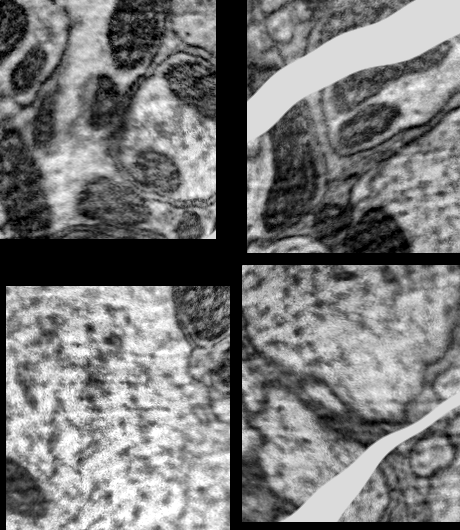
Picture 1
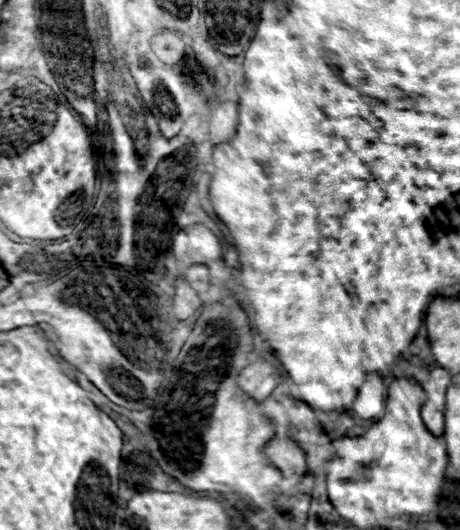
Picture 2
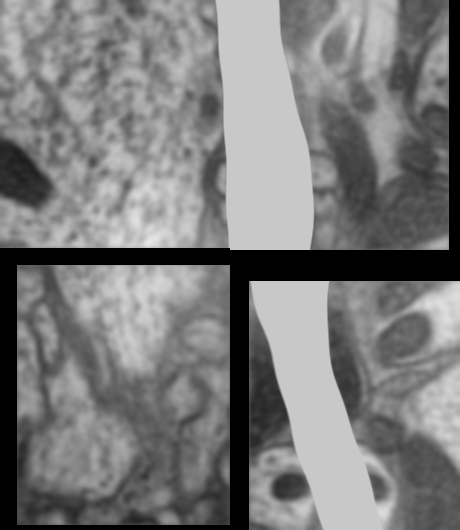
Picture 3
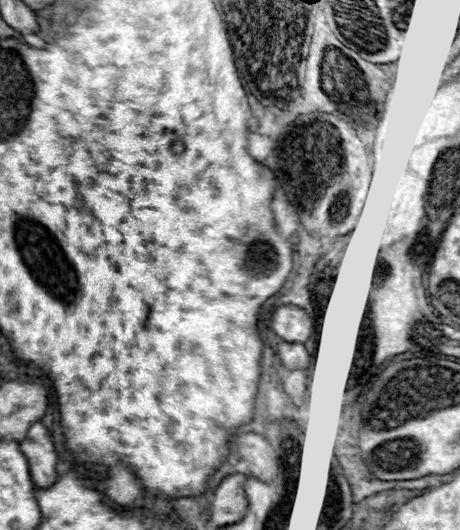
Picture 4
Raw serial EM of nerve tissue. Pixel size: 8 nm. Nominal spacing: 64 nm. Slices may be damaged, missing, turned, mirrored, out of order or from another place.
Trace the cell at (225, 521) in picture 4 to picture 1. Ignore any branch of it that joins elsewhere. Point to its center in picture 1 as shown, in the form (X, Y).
(435, 452)

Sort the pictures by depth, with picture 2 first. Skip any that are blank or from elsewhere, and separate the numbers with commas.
2, 1, 3, 4

